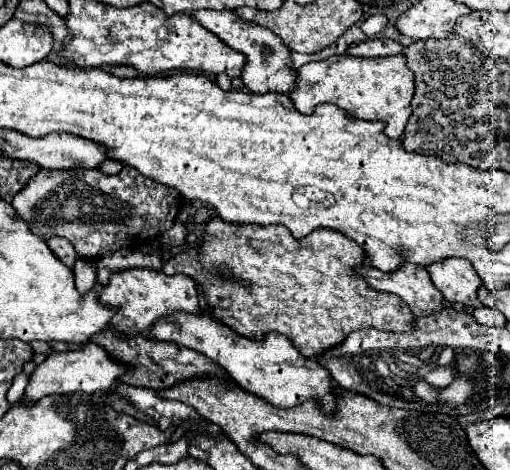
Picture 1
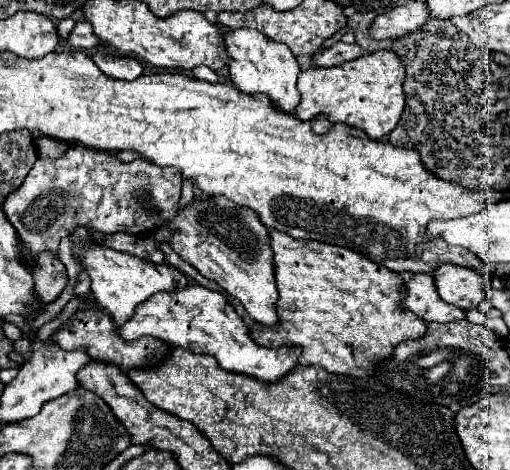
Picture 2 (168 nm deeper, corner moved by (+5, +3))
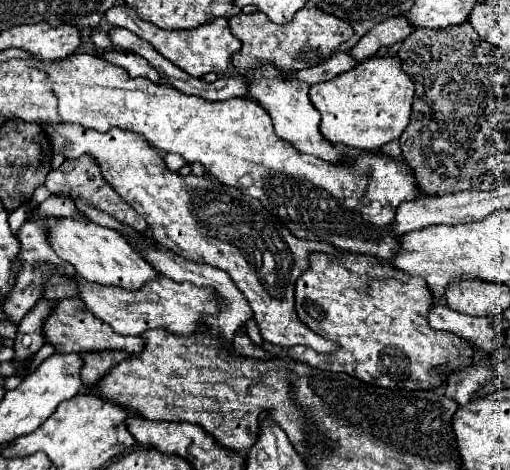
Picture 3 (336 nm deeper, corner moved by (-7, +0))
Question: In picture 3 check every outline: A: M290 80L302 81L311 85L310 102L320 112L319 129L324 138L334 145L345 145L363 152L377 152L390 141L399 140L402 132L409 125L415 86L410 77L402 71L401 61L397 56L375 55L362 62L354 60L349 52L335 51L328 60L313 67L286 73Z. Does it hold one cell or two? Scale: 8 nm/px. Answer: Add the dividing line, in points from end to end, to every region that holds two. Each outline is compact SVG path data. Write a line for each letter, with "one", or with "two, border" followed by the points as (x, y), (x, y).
A: two, border (358, 62), (348, 70), (340, 72), (328, 80), (315, 82), (311, 85)

